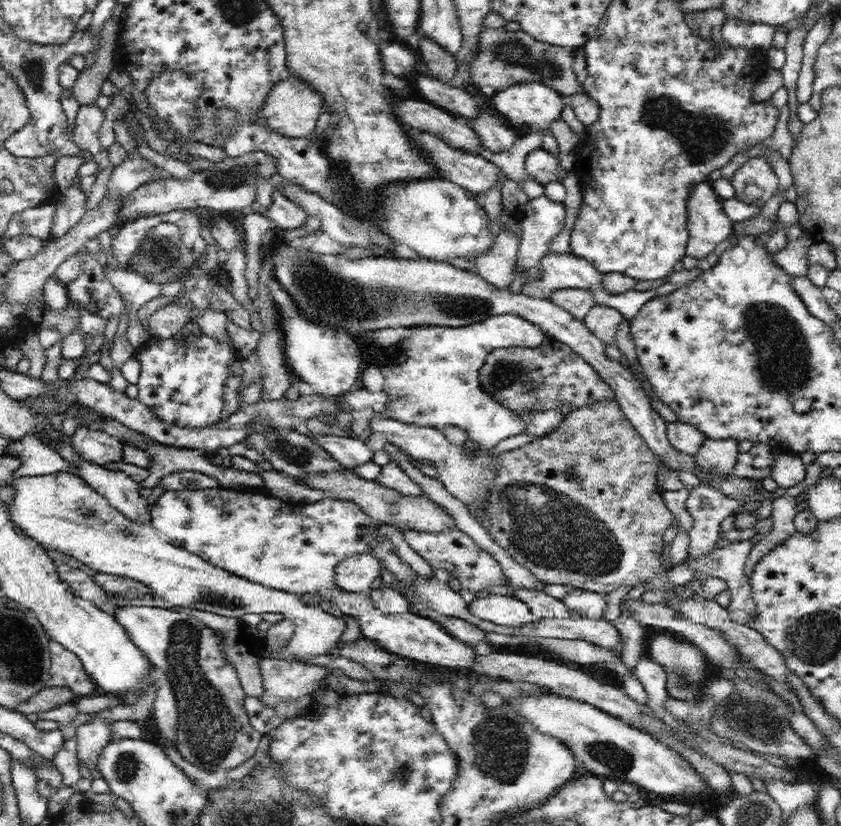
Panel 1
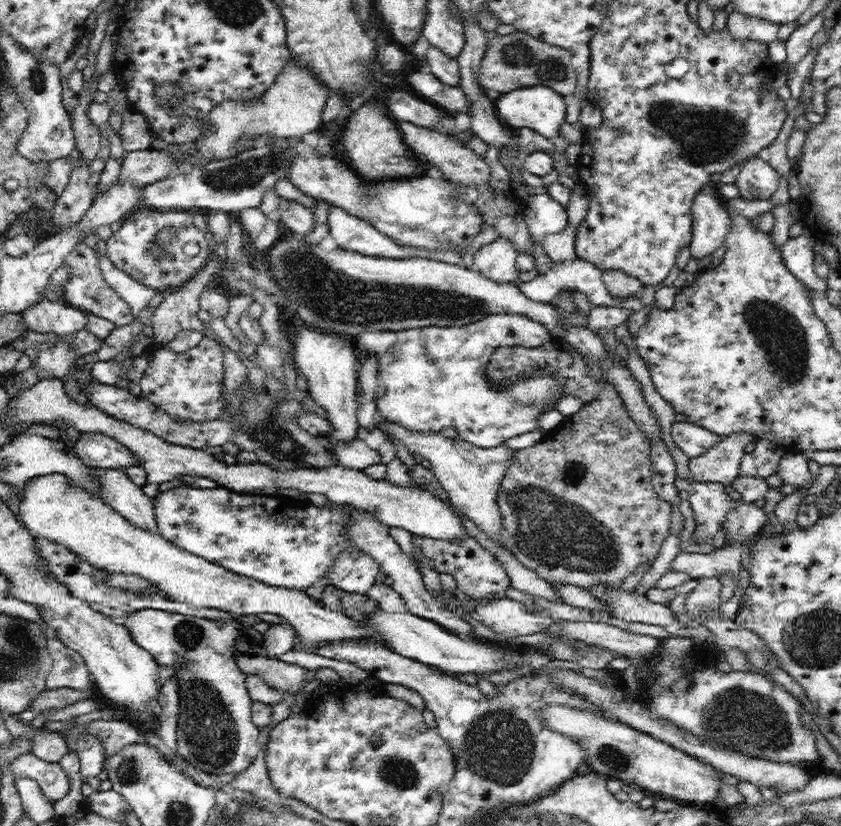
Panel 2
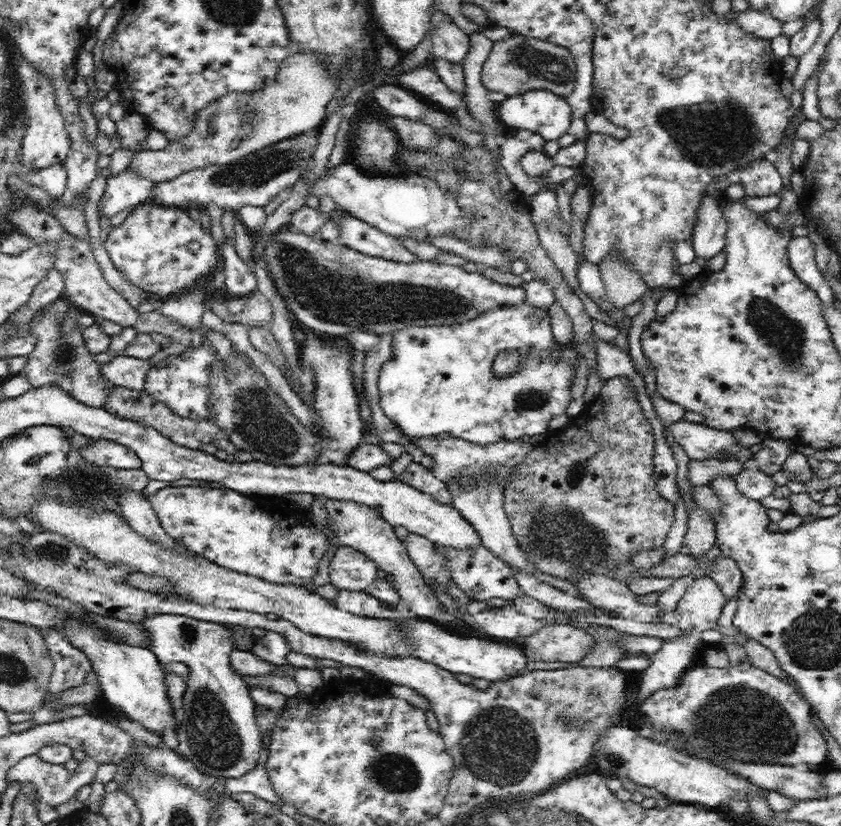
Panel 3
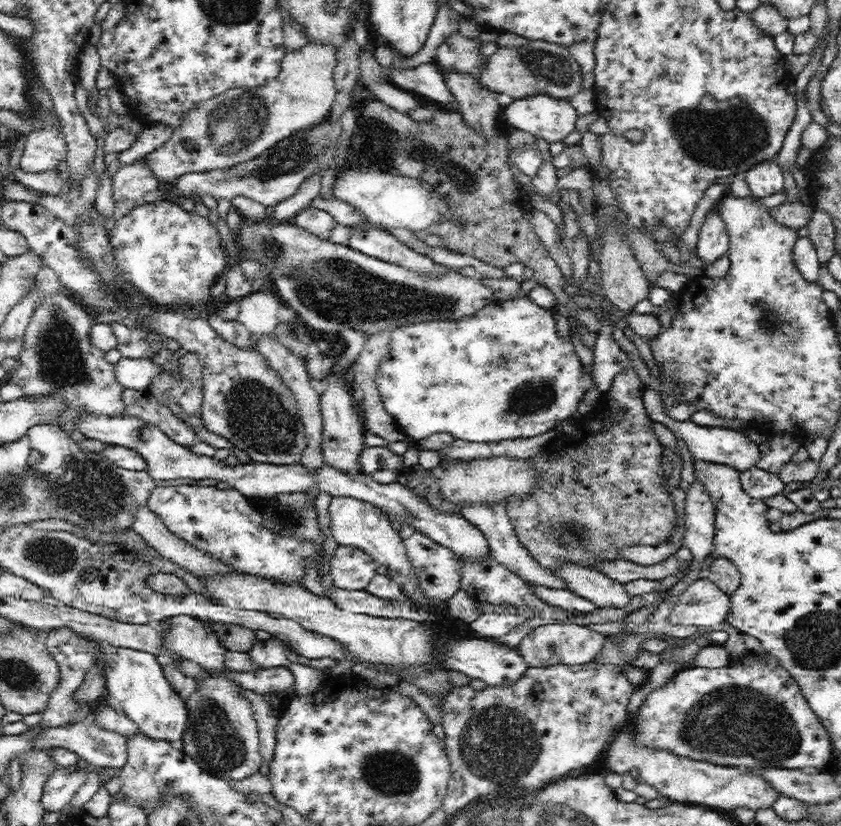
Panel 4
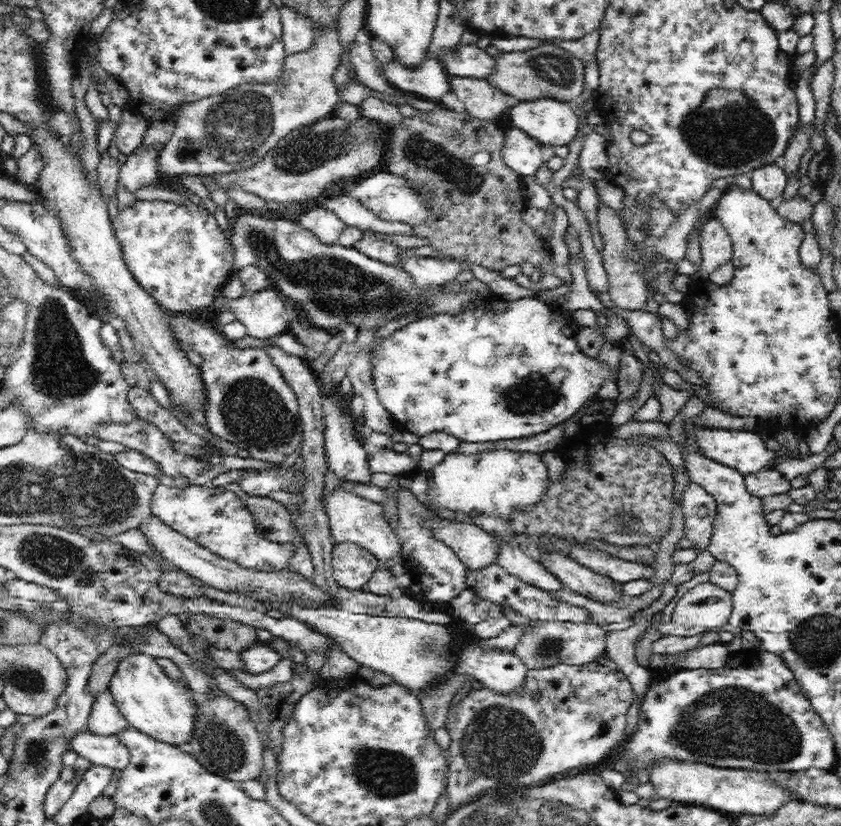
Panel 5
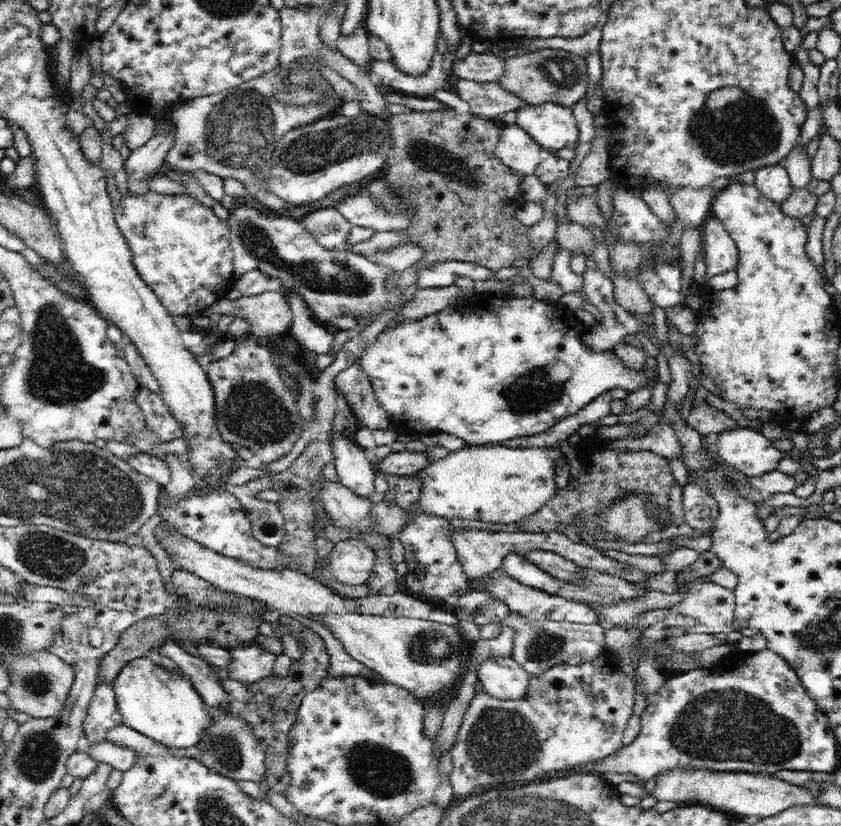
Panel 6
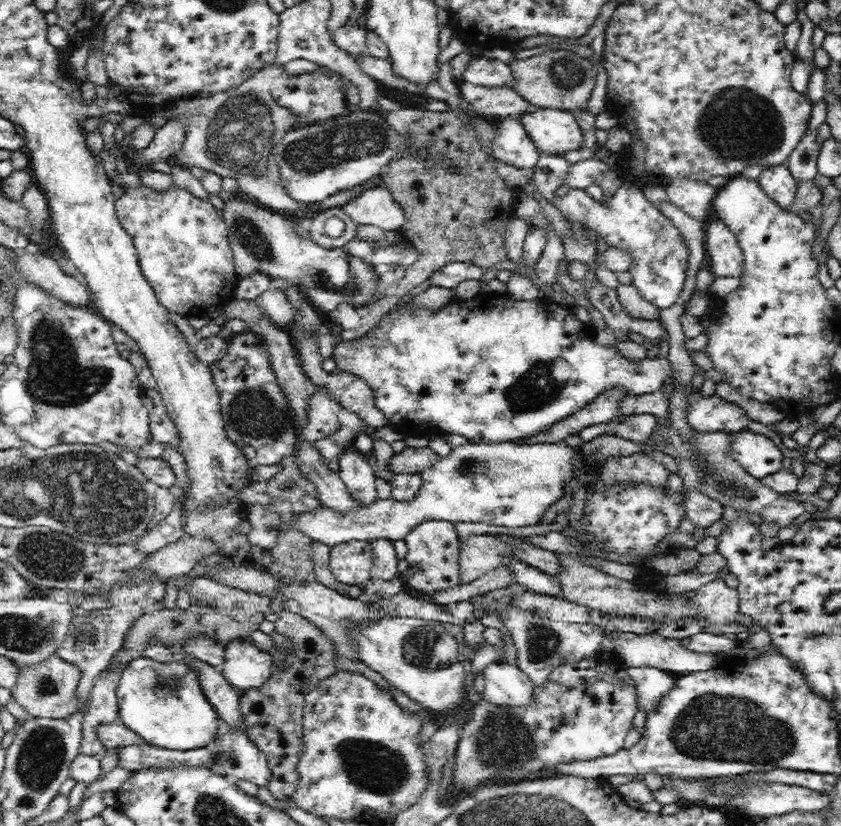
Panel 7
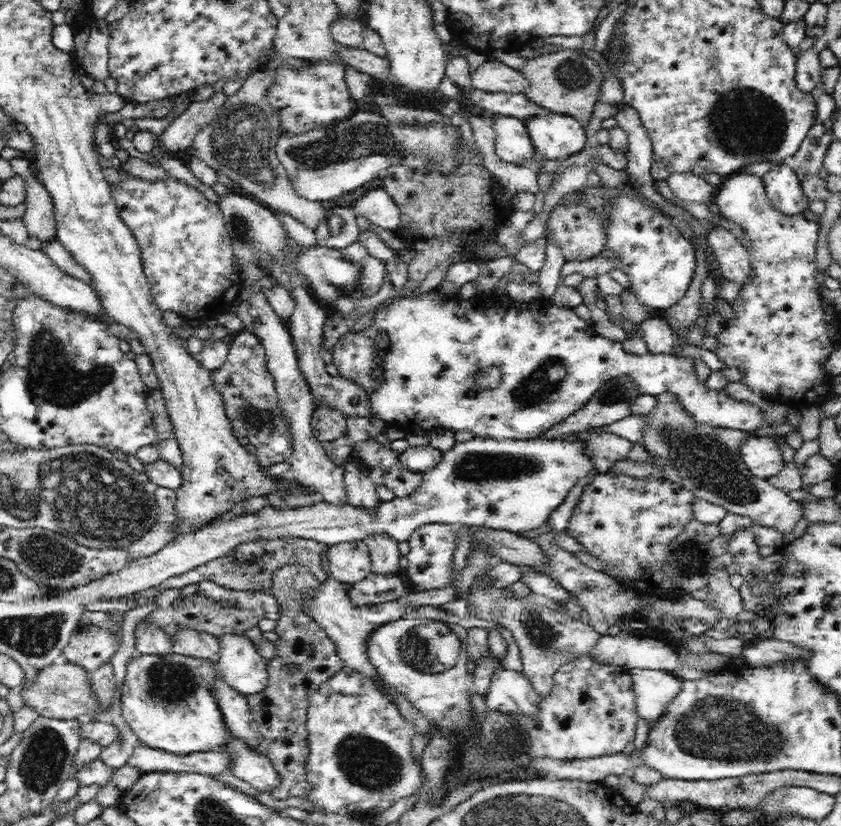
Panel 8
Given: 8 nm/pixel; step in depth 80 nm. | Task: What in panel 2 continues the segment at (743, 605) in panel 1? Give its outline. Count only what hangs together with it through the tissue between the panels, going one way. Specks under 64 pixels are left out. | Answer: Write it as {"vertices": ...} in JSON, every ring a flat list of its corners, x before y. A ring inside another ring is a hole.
{"vertices":[[726,547,709,554,690,553,681,550,668,564,665,574,682,574,690,579,712,578,714,574,727,570,738,572,740,568,740,547]]}

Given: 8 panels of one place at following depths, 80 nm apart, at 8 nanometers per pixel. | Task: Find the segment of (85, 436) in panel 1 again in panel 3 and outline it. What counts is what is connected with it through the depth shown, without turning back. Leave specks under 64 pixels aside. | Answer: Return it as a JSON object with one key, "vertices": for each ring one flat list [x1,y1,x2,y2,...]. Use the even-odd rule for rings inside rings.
{"vertices":[[92,441,93,443,82,454,88,460,99,464,99,466,109,464,110,466,128,470,141,468,142,461,135,450,115,442]]}

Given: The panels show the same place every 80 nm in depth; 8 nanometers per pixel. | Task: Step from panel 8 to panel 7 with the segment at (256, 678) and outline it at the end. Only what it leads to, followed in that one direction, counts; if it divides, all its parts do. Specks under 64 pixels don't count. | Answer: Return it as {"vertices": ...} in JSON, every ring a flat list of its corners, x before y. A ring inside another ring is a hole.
{"vertices":[[232,639,224,647,223,675,240,692,262,688,270,678,275,658,256,648,249,639]]}

